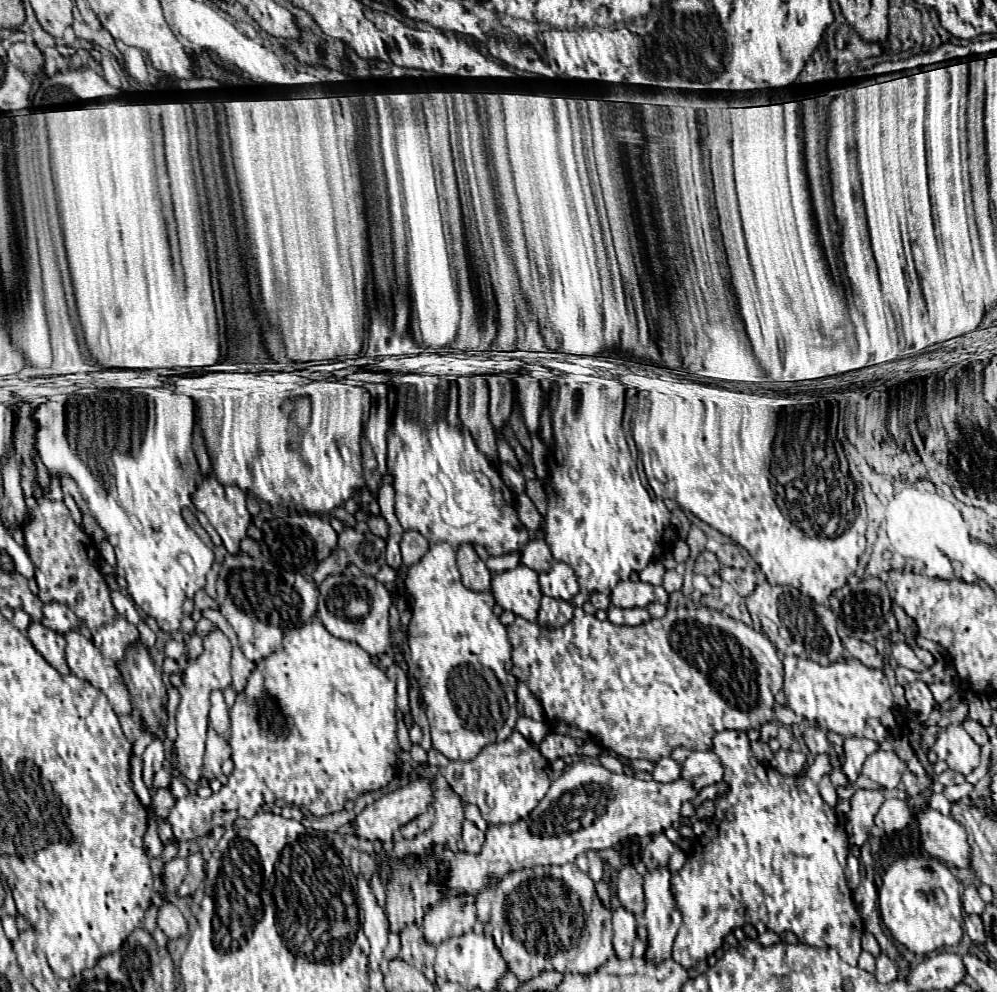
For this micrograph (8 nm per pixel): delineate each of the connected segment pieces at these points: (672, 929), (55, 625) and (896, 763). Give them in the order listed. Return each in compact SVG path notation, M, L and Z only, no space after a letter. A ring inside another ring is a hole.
M667 867L645 873L645 923L647 923L647 951L645 957L653 963L663 963L671 957L671 945L675 941L681 915L675 907L675 899L669 891L671 873Z
M47 603L43 607L43 621L45 627L57 631L57 633L67 633L67 631L79 631L79 619L69 607L61 603Z
M875 751L863 763L863 773L883 785L887 791L893 791L901 781L901 775L907 771L907 765L893 751Z

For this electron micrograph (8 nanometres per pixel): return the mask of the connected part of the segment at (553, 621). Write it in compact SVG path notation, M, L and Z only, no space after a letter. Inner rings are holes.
M551 597L541 599L541 609L537 617L537 623L541 627L547 629L563 627L567 621L571 621L571 617L573 617L573 605L569 601L551 599Z

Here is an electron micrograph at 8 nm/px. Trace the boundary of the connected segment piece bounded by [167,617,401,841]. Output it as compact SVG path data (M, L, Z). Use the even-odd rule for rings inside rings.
M317 617L301 629L289 631L283 639L283 649L263 659L263 685L255 699L247 703L255 703L245 707L247 723L241 729L233 729L229 739L235 761L229 783L207 799L187 795L175 803L167 821L177 841L199 839L219 825L227 829L239 817L251 819L264 803L277 801L276 797L295 807L305 807L313 815L337 813L343 809L345 801L355 801L363 793L383 789L395 777L401 750L396 736L396 683L373 665L371 657L361 647L333 637ZM265 701L275 703L277 719L261 713L259 705Z

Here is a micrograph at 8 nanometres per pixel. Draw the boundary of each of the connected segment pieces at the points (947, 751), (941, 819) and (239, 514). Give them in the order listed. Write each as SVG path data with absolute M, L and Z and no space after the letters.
M949 725L935 741L933 751L951 769L969 775L979 765L979 745L961 725Z
M925 809L917 815L917 819L923 847L931 857L937 857L939 861L959 869L969 869L971 847L967 833L951 815L941 815L939 811Z
M209 475L209 477L203 479L201 485L197 487L197 491L191 495L191 499L193 499L193 505L201 513L207 515L213 529L221 535L225 549L231 555L235 555L239 551L241 539L247 536L247 529L252 523L252 516L249 515L247 509L246 493L237 486L227 486L226 491L226 488L217 481L215 475Z

